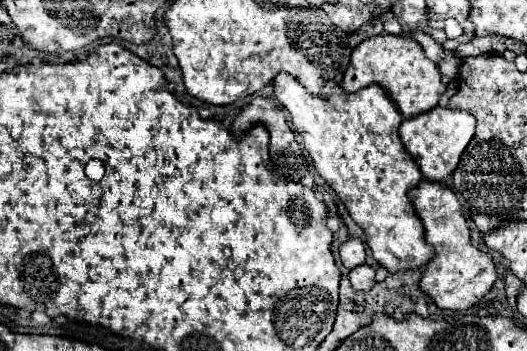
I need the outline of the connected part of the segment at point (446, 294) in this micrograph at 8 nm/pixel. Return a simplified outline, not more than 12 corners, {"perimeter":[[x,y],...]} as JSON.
{"perimeter":[[425,179],[409,193],[437,255],[421,289],[439,309],[477,305],[491,255],[471,245],[463,207]]}

